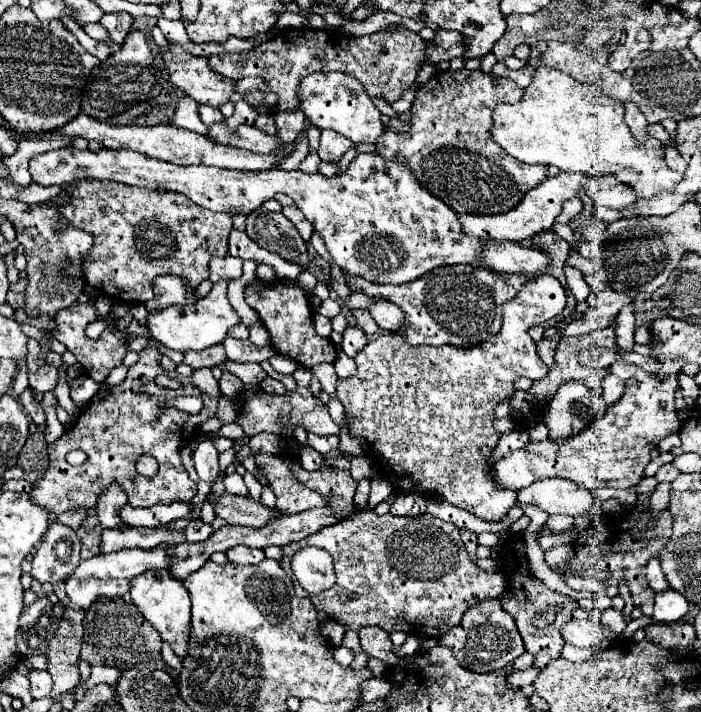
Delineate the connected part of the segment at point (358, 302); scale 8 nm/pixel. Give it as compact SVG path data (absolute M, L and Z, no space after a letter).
M351 292L351 296L349 296L349 300L345 302L349 308L367 308L373 300L377 300L377 298L371 298L371 296L365 296L363 292Z

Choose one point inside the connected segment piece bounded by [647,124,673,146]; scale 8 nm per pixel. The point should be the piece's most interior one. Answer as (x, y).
(657, 131)

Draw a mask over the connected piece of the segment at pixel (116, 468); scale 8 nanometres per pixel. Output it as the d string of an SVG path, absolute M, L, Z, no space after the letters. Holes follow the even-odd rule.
M151 344L145 348L135 366L129 368L125 382L113 386L105 400L91 400L81 408L71 430L63 432L59 440L49 446L49 468L43 478L35 480L29 492L33 504L49 508L53 514L75 510L77 506L95 508L97 494L101 494L109 484L117 482L129 496L129 504L135 508L149 508L155 504L173 504L173 502L191 502L197 494L197 482L187 476L187 470L179 456L179 446L187 442L187 436L199 434L199 424L215 416L217 400L203 396L205 406L199 414L187 414L175 408L159 408L159 402L171 400L179 394L185 394L185 386L179 390L163 390L153 378L163 374L161 352ZM81 448L89 454L89 460L83 466L71 466L65 460L69 450ZM141 454L153 454L159 462L159 474L155 478L145 478L135 472L135 458Z

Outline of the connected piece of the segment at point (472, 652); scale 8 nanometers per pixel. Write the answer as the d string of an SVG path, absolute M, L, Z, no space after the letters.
M507 590L499 599L485 600L481 604L471 606L463 614L461 624L453 626L445 636L439 638L439 644L451 648L457 662L463 664L471 672L487 674L487 672L505 670L517 656L521 656L525 652L523 640L521 640L521 636L517 632L517 626L515 626L513 618L505 610L501 610L499 601L503 598L509 598Z

